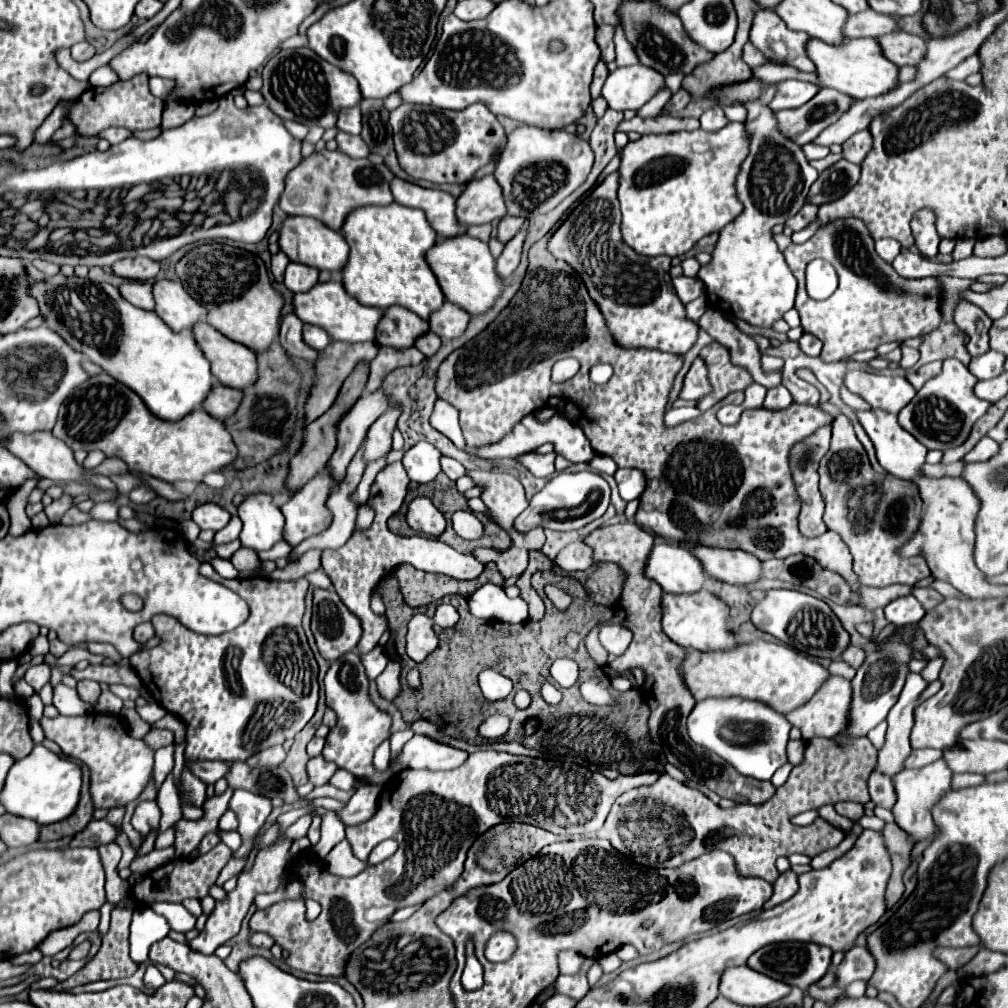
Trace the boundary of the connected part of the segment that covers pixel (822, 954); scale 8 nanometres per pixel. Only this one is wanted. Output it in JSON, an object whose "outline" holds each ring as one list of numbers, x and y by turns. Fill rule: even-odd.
{"outline":[[779,942,779,944,769,944,769,946,763,946,759,948,757,952,753,952,747,960,747,966,765,974,765,976,771,976,775,980,781,980,789,986,797,986,801,990,807,990,809,984,813,982,819,982,823,978,823,974,827,972,827,962,831,962,831,956,833,952,825,946,819,946,819,944,807,944,807,942]]}

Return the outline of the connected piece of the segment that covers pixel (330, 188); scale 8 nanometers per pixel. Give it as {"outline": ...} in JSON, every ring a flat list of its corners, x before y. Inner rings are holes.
{"outline":[[321,150,303,158,297,168,293,168,285,180,285,190,281,194,279,206,291,216,313,216,333,230,341,230,345,216,359,206,387,206,393,202,389,180,391,170,381,164,375,166,369,160,355,160,341,150]]}

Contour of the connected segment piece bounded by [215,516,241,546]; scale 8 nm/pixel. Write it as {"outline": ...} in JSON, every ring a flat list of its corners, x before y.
{"outline":[[233,516,233,518,229,520,229,524,215,534,215,546,239,538,239,532,241,532,241,520,239,520,239,516]]}

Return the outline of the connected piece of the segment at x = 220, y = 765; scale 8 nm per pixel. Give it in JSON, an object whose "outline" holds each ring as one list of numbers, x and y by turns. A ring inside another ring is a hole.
{"outline":[[199,760,199,762,189,762,187,764,191,768,191,774,197,776,201,782,205,782,207,786,209,784,215,784,219,778,225,776,227,768,229,768,229,762,211,762,211,760]]}

